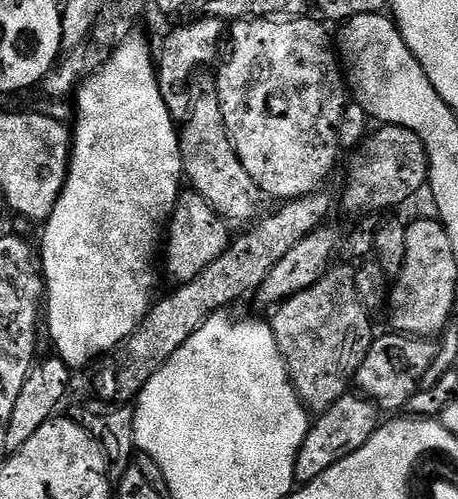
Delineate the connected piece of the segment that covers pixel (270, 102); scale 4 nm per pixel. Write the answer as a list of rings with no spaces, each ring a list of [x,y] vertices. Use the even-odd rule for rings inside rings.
[[[266,16],[234,21],[227,42],[229,55],[225,63],[223,58],[216,67],[215,93],[223,108],[223,120],[233,141],[233,151],[262,195],[269,197],[270,194],[276,200],[301,198],[313,193],[332,172],[339,155],[337,129],[347,105],[347,82],[334,39],[331,34],[329,38],[316,17],[309,17],[285,16],[278,20]]]

